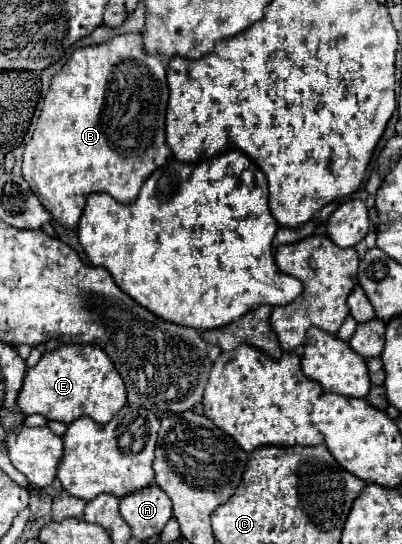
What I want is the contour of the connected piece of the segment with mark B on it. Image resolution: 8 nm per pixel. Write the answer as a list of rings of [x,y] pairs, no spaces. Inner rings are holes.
[[[142,32],[76,48],[56,72],[34,136],[24,150],[22,176],[52,218],[76,228],[90,192],[108,192],[122,204],[138,198],[144,180],[172,160],[164,140],[168,84],[164,60],[144,50]]]

